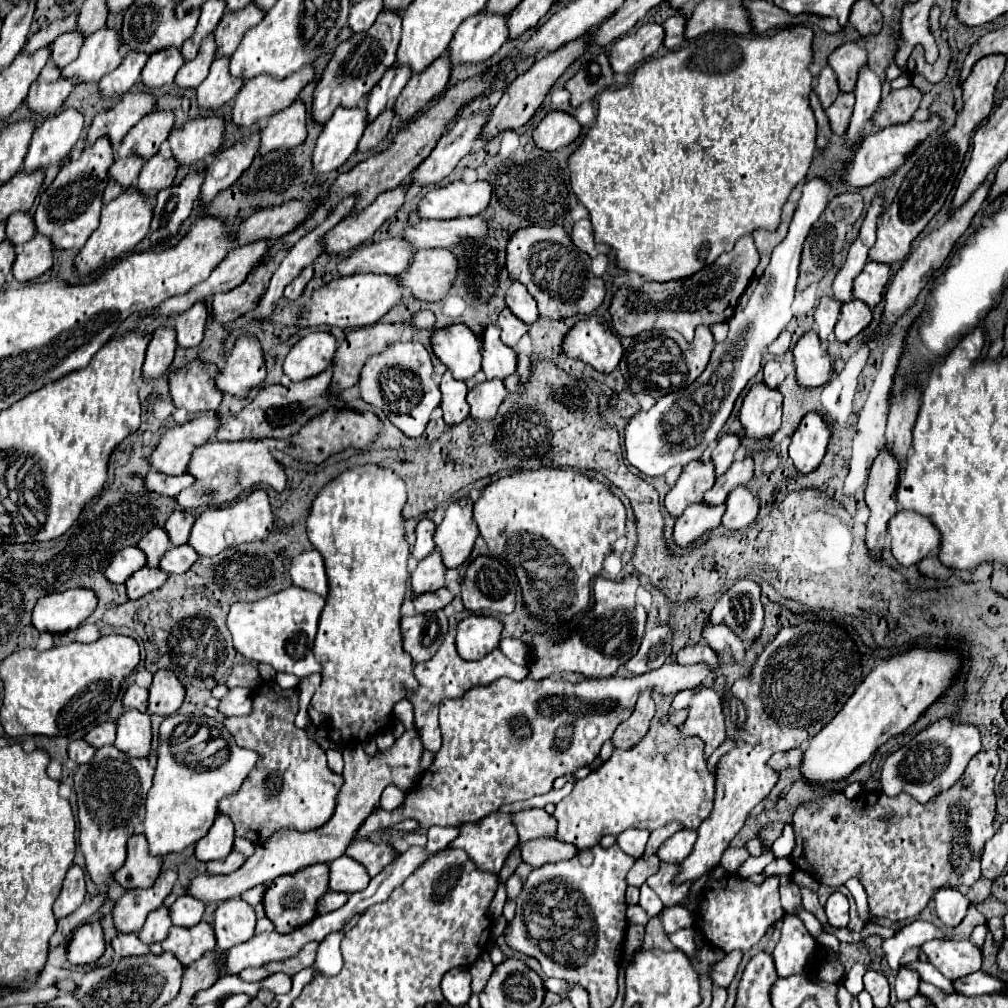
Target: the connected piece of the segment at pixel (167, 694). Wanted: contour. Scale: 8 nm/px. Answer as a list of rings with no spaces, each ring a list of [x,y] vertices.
[[[168,669],[156,671],[150,687],[148,713],[168,717],[174,715],[182,703],[184,703],[184,685],[180,683],[180,679]]]

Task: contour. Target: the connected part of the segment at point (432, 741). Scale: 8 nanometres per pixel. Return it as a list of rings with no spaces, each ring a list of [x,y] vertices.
[[[448,633],[442,647],[438,649],[438,653],[424,661],[424,663],[416,663],[414,667],[414,675],[420,681],[420,689],[414,691],[414,695],[408,695],[408,699],[414,705],[414,721],[416,721],[416,731],[424,743],[424,749],[436,753],[438,747],[442,745],[442,735],[440,735],[439,723],[439,707],[444,699],[460,699],[470,687],[474,685],[482,685],[482,683],[492,683],[500,677],[508,677],[514,681],[522,681],[528,677],[528,667],[516,665],[512,663],[500,649],[494,649],[490,655],[486,655],[480,661],[464,661],[458,653],[456,653],[456,645],[454,645],[454,633]]]

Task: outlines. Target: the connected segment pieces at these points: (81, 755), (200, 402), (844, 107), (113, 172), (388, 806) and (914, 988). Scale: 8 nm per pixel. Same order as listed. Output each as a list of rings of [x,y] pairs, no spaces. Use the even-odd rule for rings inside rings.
[[[84,739],[72,741],[72,743],[68,745],[68,755],[70,755],[70,759],[74,759],[76,763],[88,763],[88,761],[94,757],[94,753],[96,753],[96,749],[94,749],[90,743],[86,743]]]
[[[194,361],[192,365],[170,373],[174,407],[182,407],[188,413],[218,409],[222,403],[222,391],[216,387],[218,375],[220,371],[216,365],[202,365],[202,361]]]
[[[840,93],[838,99],[832,103],[832,107],[826,109],[826,115],[830,119],[830,127],[836,135],[844,135],[848,127],[848,113],[854,107],[854,93]]]
[[[128,157],[128,159],[116,159],[110,167],[110,177],[118,181],[124,189],[132,187],[138,179],[138,173],[142,169],[144,161],[140,157]]]
[[[390,785],[386,787],[386,791],[382,793],[382,799],[380,799],[380,809],[386,809],[386,811],[392,811],[394,807],[398,807],[398,803],[402,803],[404,799],[404,793],[398,791],[398,787]]]
[[[900,967],[900,973],[896,977],[896,997],[900,1001],[908,1001],[912,999],[914,995],[918,995],[918,985],[920,985],[920,975],[914,973],[914,971],[908,971],[904,967]]]

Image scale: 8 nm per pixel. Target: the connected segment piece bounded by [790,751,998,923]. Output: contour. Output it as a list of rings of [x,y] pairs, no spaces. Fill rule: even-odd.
[[[980,751],[966,767],[964,777],[948,791],[942,791],[930,803],[920,805],[910,795],[886,797],[882,791],[864,791],[854,801],[848,801],[842,793],[826,797],[824,801],[798,807],[794,813],[796,847],[792,851],[794,867],[808,871],[818,883],[840,887],[848,879],[856,877],[866,893],[870,911],[878,919],[890,919],[894,923],[912,921],[930,903],[940,887],[966,885],[972,887],[980,879],[980,857],[984,843],[996,833],[996,795],[994,775],[998,771],[998,755],[994,751]],[[884,815],[890,815],[886,821]]]

